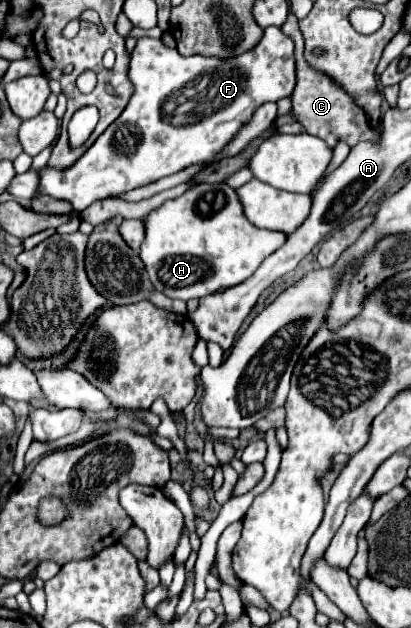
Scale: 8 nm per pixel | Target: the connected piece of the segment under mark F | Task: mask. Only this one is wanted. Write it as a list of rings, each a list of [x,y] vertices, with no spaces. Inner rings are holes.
[[[280,27],[264,29],[264,37],[248,53],[220,59],[190,55],[184,57],[178,49],[170,49],[161,38],[142,37],[136,41],[130,53],[128,67],[130,83],[136,87],[122,115],[98,137],[98,141],[80,157],[68,171],[40,169],[40,195],[50,195],[56,199],[66,199],[72,203],[74,211],[84,211],[98,199],[108,199],[124,191],[154,183],[162,177],[174,175],[190,165],[214,161],[226,145],[236,137],[236,133],[252,119],[254,111],[268,101],[278,101],[292,95],[296,87],[296,61],[294,61],[294,41],[282,33]]]

